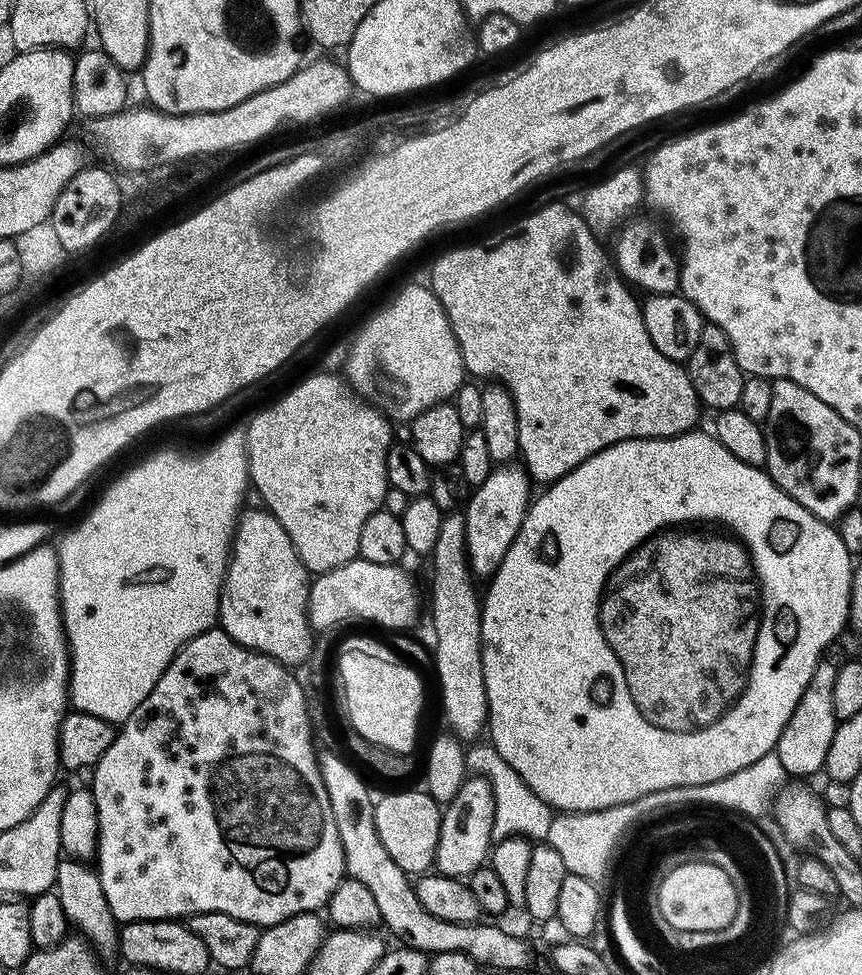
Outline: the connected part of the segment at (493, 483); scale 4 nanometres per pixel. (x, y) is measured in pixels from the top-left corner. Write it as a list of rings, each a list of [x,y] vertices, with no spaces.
[[[509,462],[503,466],[493,467],[486,482],[482,482],[482,486],[475,488],[467,497],[465,518],[467,552],[471,570],[477,577],[493,576],[500,567],[506,550],[510,550],[522,526],[524,515],[528,512],[530,503],[528,484],[530,485],[530,477],[527,471],[519,463]]]

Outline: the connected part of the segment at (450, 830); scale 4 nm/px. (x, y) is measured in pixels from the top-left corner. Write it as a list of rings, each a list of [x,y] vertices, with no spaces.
[[[465,782],[452,801],[443,805],[434,868],[447,878],[467,878],[474,870],[485,867],[489,859],[493,846],[491,831],[494,829],[496,800],[491,785],[479,783]]]

